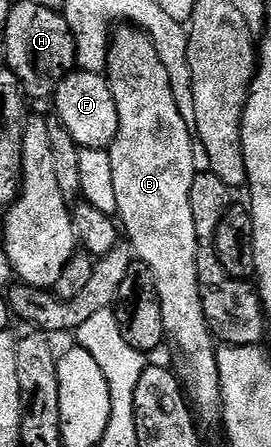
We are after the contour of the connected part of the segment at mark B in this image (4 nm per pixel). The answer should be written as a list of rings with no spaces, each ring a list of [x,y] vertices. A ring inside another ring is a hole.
[[[122,24],[113,31],[104,74],[110,83],[112,94],[116,96],[120,112],[118,136],[108,151],[112,160],[112,180],[116,188],[117,217],[120,219],[125,237],[126,234],[130,237],[128,242],[137,261],[146,265],[143,267],[153,276],[158,286],[164,328],[169,341],[174,341],[174,346],[182,357],[181,373],[184,375],[184,384],[193,407],[199,415],[214,413],[217,415],[222,405],[222,389],[218,371],[216,334],[215,331],[214,334],[210,331],[212,322],[208,317],[208,311],[202,306],[202,289],[198,283],[198,237],[196,224],[192,220],[192,180],[196,173],[194,167],[196,138],[192,133],[191,123],[176,104],[168,68],[164,68],[160,52],[156,52],[152,40],[143,30],[139,30],[137,26]]]

